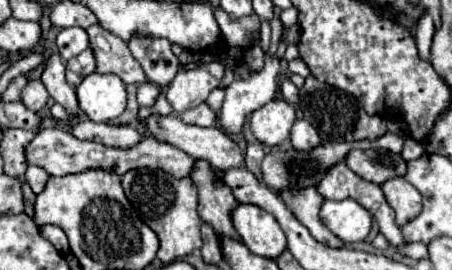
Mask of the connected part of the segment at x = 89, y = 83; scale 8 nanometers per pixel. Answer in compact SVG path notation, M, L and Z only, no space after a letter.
M90 73L76 87L78 105L92 121L112 121L126 109L126 89L114 73Z

